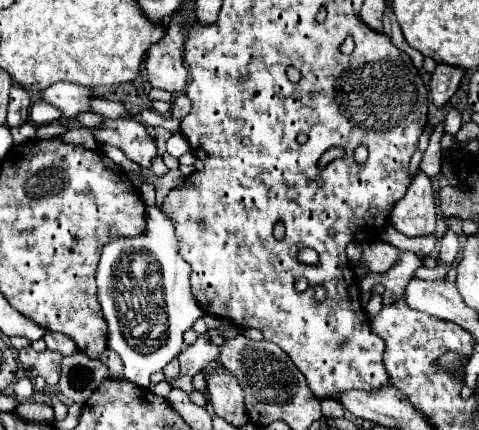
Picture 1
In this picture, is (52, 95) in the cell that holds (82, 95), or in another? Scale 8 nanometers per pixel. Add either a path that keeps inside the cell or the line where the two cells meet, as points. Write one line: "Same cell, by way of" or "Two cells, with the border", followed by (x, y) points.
Same cell, by way of (52, 93)

